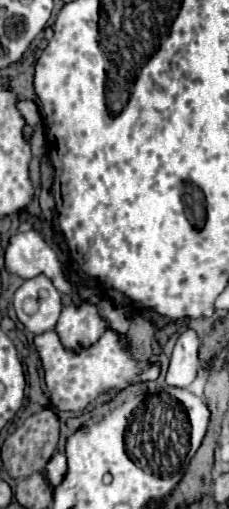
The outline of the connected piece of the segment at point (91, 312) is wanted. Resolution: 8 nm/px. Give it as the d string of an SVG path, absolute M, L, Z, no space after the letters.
M83 301L81 305L67 305L61 311L59 323L55 327L65 349L89 349L99 341L99 337L109 331L111 325L101 317L95 303Z

